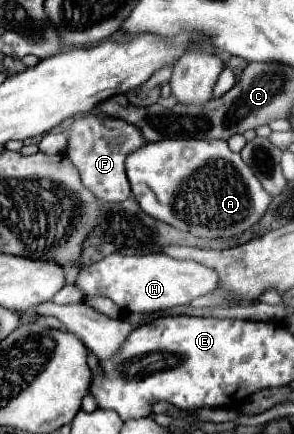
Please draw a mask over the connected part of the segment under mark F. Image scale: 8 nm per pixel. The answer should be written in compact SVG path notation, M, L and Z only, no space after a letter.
M103 114L75 116L69 124L67 156L81 174L83 184L103 202L123 202L131 196L129 180L125 176L125 158L145 144L143 134L135 124L119 118L107 118Z

